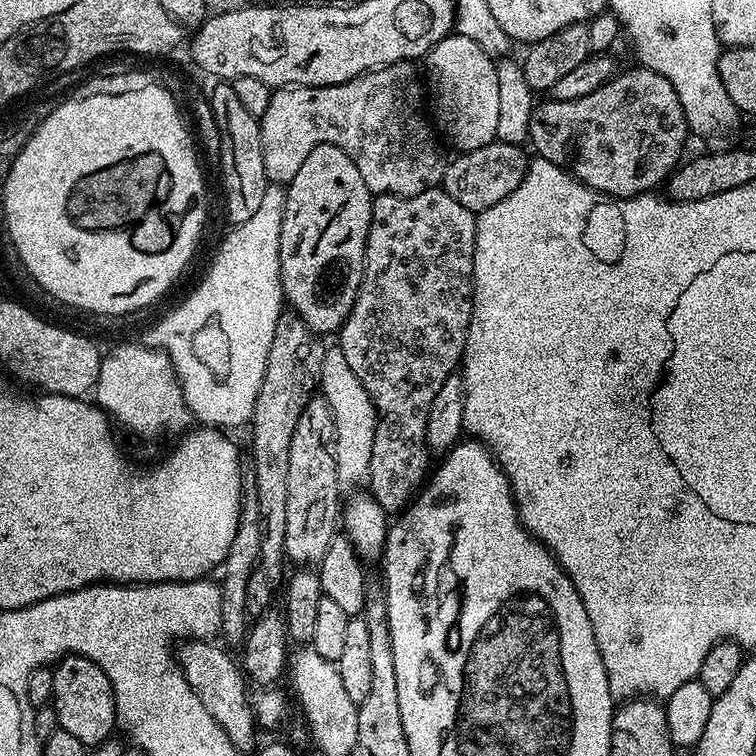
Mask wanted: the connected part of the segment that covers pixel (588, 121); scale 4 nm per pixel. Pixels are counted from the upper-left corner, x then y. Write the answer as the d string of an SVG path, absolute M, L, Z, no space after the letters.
M643 66L635 67L617 71L611 80L585 97L573 101L548 98L545 104L537 103L528 126L528 140L536 147L535 155L571 172L588 188L606 196L639 196L651 193L655 184L663 185L685 155L684 143L690 137L688 119L674 86L662 74Z

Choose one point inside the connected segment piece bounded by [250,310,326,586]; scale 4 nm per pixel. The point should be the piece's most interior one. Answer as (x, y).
(294, 366)

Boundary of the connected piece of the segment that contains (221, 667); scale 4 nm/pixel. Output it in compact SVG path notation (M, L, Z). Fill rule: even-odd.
M189 640L181 643L178 648L178 660L184 669L186 682L190 682L194 694L202 698L206 714L210 714L210 718L214 718L214 722L222 726L226 738L230 738L230 742L234 742L234 746L242 754L248 754L252 747L255 749L258 725L256 713L252 710L250 691L244 686L246 677L241 665L235 659L232 661L216 642L207 640Z

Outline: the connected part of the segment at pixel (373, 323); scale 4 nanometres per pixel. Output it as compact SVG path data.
M443 187L427 188L417 196L395 196L389 192L379 193L372 201L372 217L370 218L370 230L366 238L366 254L364 255L364 273L362 282L358 286L356 301L354 302L346 322L338 330L338 347L342 354L346 354L346 362L350 370L358 374L358 382L366 386L366 394L376 407L376 433L374 434L374 451L370 453L370 474L367 487L370 494L382 506L382 510L389 514L399 514L412 503L419 493L426 477L429 475L428 458L430 451L424 438L427 426L427 414L430 413L430 404L437 397L446 378L455 373L461 367L464 358L464 346L468 337L468 327L472 317L472 275L474 274L474 238L476 237L477 213L466 210L459 202L454 202L450 194L446 194Z

